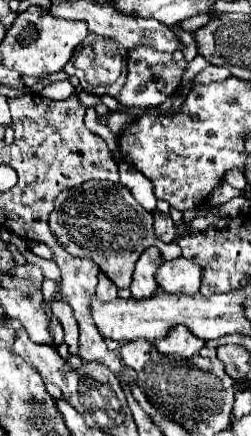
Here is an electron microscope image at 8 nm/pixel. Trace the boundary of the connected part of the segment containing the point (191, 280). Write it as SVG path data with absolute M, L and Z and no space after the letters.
M184 257L164 261L156 273L156 281L166 293L186 293L186 295L198 293L200 277L202 267Z

